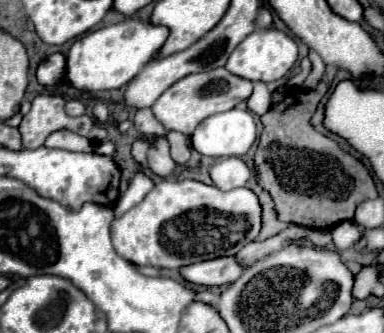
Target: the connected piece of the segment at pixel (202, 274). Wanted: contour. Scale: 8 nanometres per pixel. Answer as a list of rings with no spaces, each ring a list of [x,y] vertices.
[[[215,258],[179,268],[179,274],[185,278],[185,282],[207,288],[231,284],[241,276],[241,272],[243,266],[239,266],[235,258]]]

